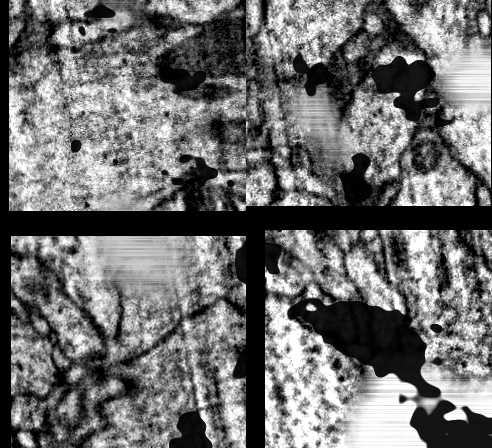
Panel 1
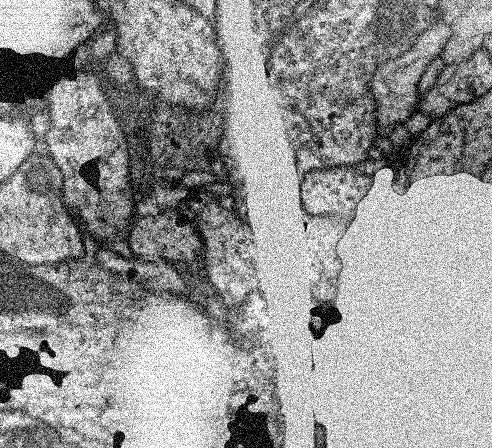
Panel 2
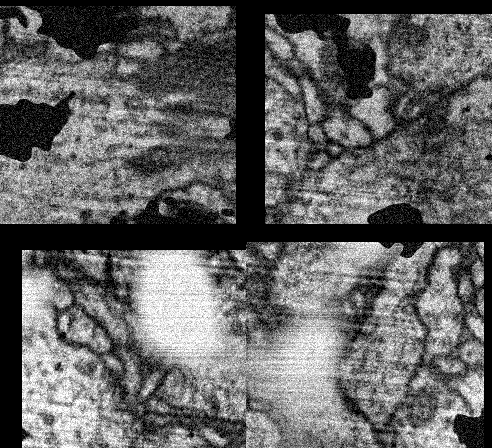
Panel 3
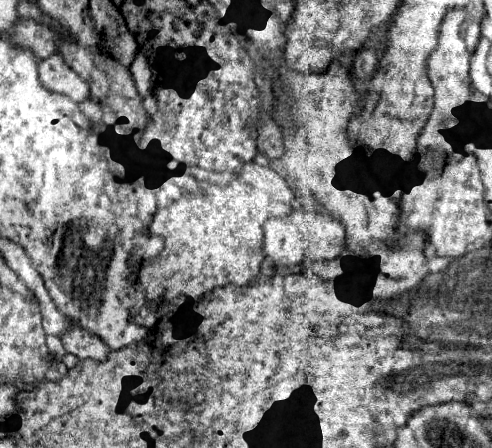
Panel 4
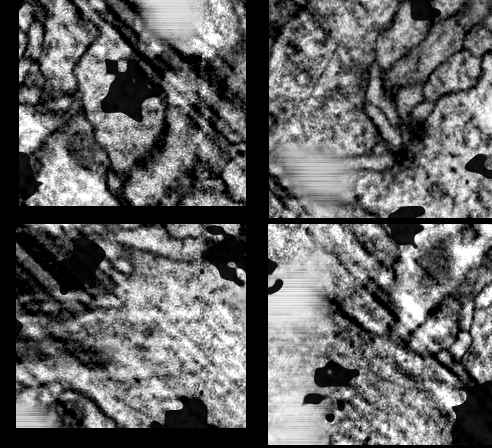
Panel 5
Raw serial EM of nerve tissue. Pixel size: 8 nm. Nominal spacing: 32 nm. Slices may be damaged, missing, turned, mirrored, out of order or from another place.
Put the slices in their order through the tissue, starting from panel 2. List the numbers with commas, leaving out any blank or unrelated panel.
2, 1, 5, 3, 4

